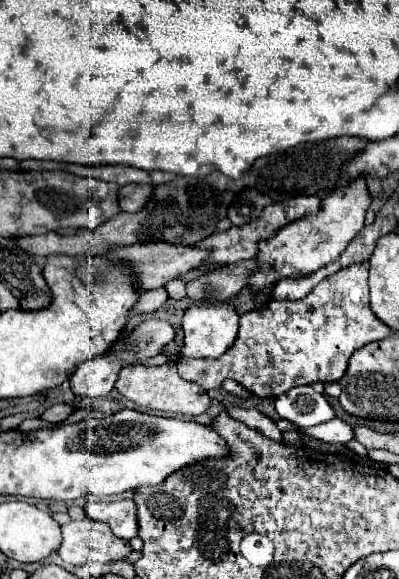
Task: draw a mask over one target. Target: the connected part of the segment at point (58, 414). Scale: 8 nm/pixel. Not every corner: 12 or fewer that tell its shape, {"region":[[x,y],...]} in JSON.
{"region":[[60,403],[42,415],[48,423],[62,423],[74,407]]}

